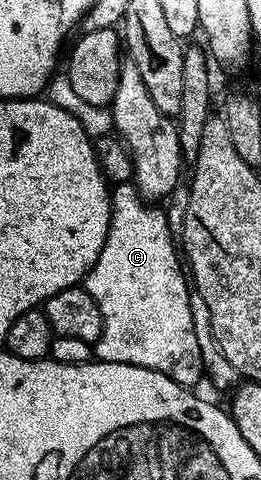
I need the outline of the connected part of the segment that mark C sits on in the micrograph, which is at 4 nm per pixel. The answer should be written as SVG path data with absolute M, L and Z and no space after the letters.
M133 181L113 187L110 195L108 236L104 240L104 248L100 248L96 264L92 264L92 268L86 274L84 285L92 300L100 304L100 316L104 320L100 340L92 346L93 353L101 361L123 362L155 370L187 388L197 387L197 382L203 381L200 340L196 340L190 303L192 286L184 273L184 262L180 257L179 247L172 240L165 209L147 202L138 193Z

